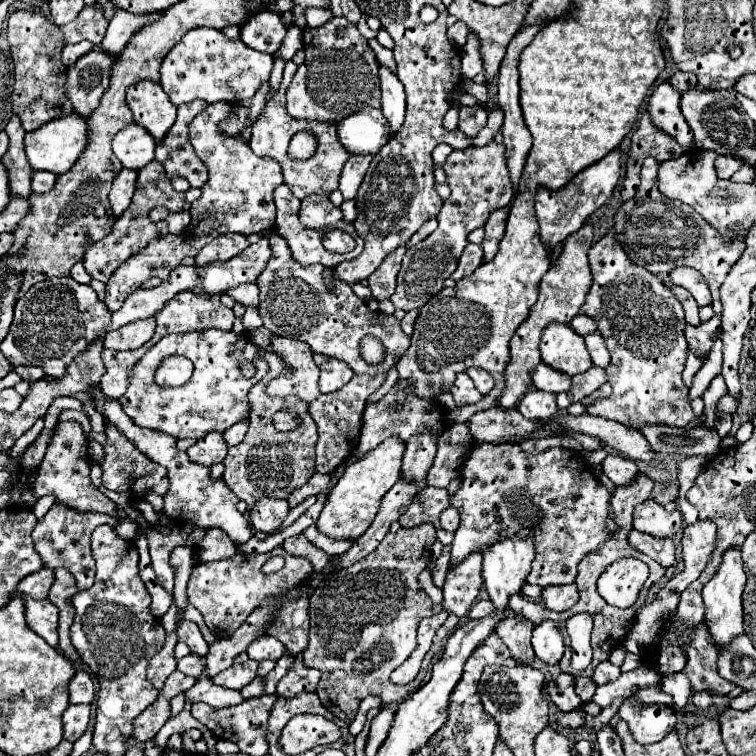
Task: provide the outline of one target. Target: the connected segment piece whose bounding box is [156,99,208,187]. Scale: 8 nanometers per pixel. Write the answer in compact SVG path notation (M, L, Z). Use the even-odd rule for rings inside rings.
M192 101L186 105L178 105L176 123L164 135L164 139L156 145L156 161L162 163L166 177L186 177L192 187L202 187L208 179L208 169L202 159L198 159L194 147L188 139L190 121L206 109L206 101Z

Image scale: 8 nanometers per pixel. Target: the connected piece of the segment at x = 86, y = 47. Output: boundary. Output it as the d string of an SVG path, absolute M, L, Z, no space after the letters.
M82 41L82 43L76 43L76 45L70 45L70 47L64 47L62 49L62 63L66 65L66 67L72 67L82 55L86 55L88 51L92 51L92 43L86 43L86 41Z

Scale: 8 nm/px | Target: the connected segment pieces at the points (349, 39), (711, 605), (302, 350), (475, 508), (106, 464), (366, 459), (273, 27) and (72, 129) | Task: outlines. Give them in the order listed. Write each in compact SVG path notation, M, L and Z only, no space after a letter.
M332 17L320 27L304 27L302 31L306 61L298 67L288 91L288 113L294 119L340 123L344 117L364 107L382 107L378 61L366 39L346 17Z
M730 547L722 555L722 563L716 571L716 575L706 583L702 597L706 605L706 623L710 627L710 635L718 647L726 645L734 635L744 633L742 625L742 591L746 585L746 573L744 573L744 563L740 557L740 547Z
M278 335L270 339L270 347L284 361L286 373L266 383L264 387L266 393L270 397L296 395L306 403L314 401L320 395L318 391L320 371L312 359L310 347L298 339L288 339L288 337L278 337Z
M476 443L470 457L466 459L464 467L462 467L462 483L460 483L460 489L450 495L450 505L460 509L460 525L454 533L454 543L452 543L452 561L450 563L460 563L470 551L482 551L482 547L506 537L506 535L512 535L512 533L522 533L522 535L530 535L532 529L534 529L534 543L536 543L536 559L532 563L532 571L528 575L528 583L536 583L540 587L548 587L548 585L564 585L564 583L574 583L576 581L576 565L578 561L590 553L590 551L596 551L602 543L606 543L608 539L612 539L612 533L608 529L608 515L610 515L610 493L608 489L600 483L600 479L594 477L592 469L590 467L584 467L588 465L582 455L578 451L572 451L572 449L564 449L564 447L550 447L542 453L524 453L516 443L502 443L502 445L492 445L492 443Z
M106 425L106 435L108 435L108 441L104 445L106 457L102 461L102 471L104 471L102 473L102 485L106 489L128 493L128 497L132 501L144 499L144 491L146 489L152 489L158 495L164 495L166 493L166 487L168 487L166 469L162 465L158 465L158 463L152 463L146 455L142 455L118 429Z
M386 439L374 451L350 463L344 475L340 477L340 481L336 483L336 487L328 493L326 505L316 521L318 531L338 541L360 537L374 521L374 515L378 511L378 505L384 493L398 481L400 467L402 467L402 455L404 455L404 443L398 439Z
M262 11L250 17L240 29L240 39L250 49L264 53L276 53L278 47L282 45L284 35L286 35L286 25L282 23L278 13L270 11Z
M76 113L62 119L52 119L50 123L42 125L38 131L26 133L24 143L26 143L28 163L34 171L50 171L54 175L62 175L74 165L74 161L80 157L80 153L86 147L86 119L82 119Z

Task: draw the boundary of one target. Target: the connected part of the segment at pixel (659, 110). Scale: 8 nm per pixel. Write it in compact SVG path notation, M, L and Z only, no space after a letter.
M662 81L652 91L652 97L648 101L648 111L656 127L662 127L662 131L674 135L674 139L678 139L678 143L682 143L682 147L688 149L692 145L692 131L686 125L678 101L680 101L680 91L670 81Z

